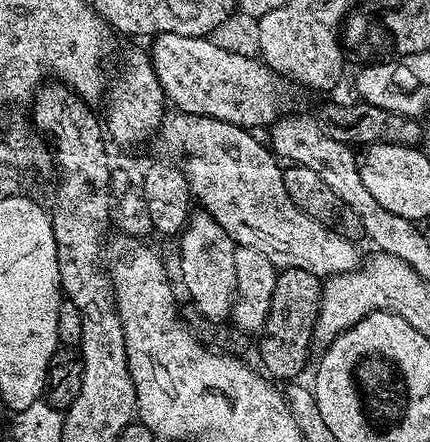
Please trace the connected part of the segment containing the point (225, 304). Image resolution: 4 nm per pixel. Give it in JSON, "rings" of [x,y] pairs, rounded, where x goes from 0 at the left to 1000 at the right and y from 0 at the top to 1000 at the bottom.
{"rings":[[[456,477],[437,493],[419,545],[419,618],[428,624],[428,654],[440,663],[444,688],[486,729],[509,717],[528,719],[540,704],[540,690],[553,679],[549,667],[549,606],[544,577],[551,568],[549,548],[507,514],[507,505],[488,484]]]}

